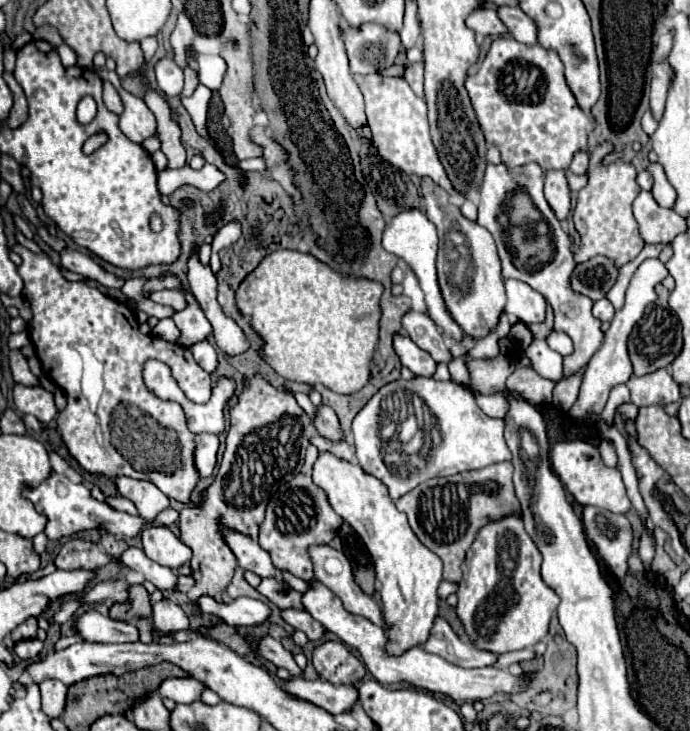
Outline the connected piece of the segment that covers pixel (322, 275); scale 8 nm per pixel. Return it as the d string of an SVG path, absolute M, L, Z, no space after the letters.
M277 249L263 257L259 265L241 281L235 291L237 309L251 317L251 327L263 339L259 355L269 363L283 379L307 383L307 385L325 385L335 393L355 393L359 391L369 377L369 365L373 363L375 347L379 341L379 303L381 283L367 279L349 279L327 265L319 263L309 253Z

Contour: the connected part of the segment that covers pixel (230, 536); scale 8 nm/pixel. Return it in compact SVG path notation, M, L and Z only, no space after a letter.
M227 531L225 539L227 539L229 547L233 547L233 553L237 555L241 569L253 571L259 577L277 577L277 569L273 567L269 553L263 551L259 547L259 543L255 543L247 535L241 535L235 531Z

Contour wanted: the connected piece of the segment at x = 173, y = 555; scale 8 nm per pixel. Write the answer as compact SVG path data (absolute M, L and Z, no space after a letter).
M149 525L141 531L141 541L145 555L163 567L177 569L191 559L191 549L169 527Z

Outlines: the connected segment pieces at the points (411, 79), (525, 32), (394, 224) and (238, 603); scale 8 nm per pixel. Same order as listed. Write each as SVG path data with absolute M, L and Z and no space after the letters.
M411 63L405 69L405 81L419 97L423 97L423 63Z
M503 5L497 9L499 19L509 29L509 35L517 39L519 43L537 43L537 31L533 27L533 21L519 9Z
M403 211L401 215L393 217L393 221L385 227L383 231L383 247L405 259L409 263L409 267L415 271L421 289L425 293L425 303L427 303L427 313L429 317L445 331L445 335L449 335L451 339L461 341L463 339L463 331L457 327L457 323L453 323L453 319L449 319L449 313L445 311L443 299L441 299L441 291L437 285L437 273L435 273L435 255L437 255L437 229L435 225L421 213L421 211Z
M201 597L199 609L207 615L221 617L227 625L243 625L243 627L261 625L261 623L267 621L267 617L271 613L269 607L263 601L257 601L257 599L251 599L251 597L235 599L229 605L217 603L215 599L209 599L209 597Z

